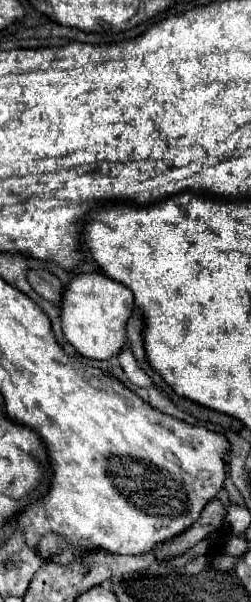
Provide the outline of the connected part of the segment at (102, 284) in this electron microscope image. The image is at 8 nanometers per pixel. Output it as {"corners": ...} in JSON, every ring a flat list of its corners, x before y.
{"corners":[[77,274,63,294,61,318,65,338,75,350,91,360,109,360,127,346,127,320,135,310,133,292,103,274]]}

